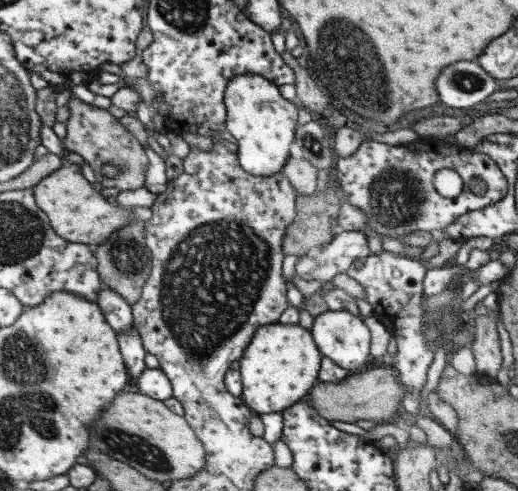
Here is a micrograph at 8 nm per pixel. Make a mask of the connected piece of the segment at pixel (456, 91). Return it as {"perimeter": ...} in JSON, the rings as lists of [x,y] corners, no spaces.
{"perimeter":[[[455,62],[437,78],[437,98],[447,107],[469,108],[499,90],[497,82],[473,62]]]}

